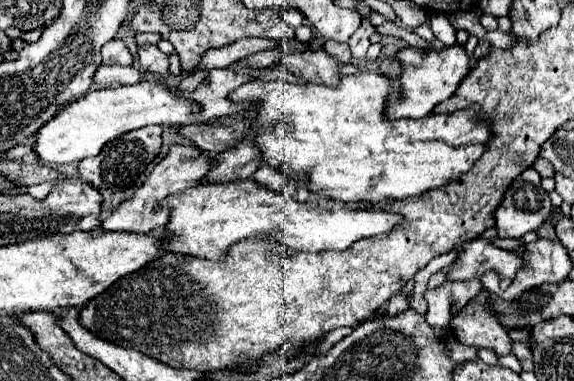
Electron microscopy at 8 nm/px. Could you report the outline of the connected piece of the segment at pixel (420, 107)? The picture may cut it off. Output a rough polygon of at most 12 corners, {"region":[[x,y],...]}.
{"region":[[407,46],[403,96],[387,116],[425,118],[451,98],[475,60],[465,46]]}

